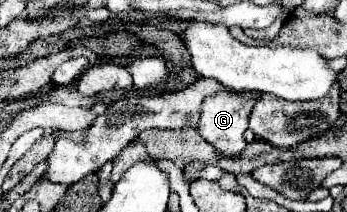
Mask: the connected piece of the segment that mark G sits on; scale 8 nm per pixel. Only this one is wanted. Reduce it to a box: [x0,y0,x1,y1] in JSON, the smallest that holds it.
[199,91,255,157]

